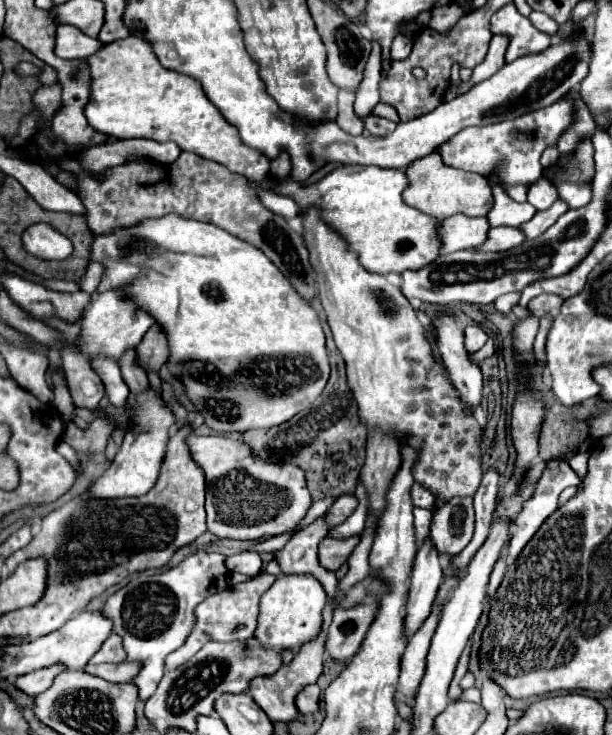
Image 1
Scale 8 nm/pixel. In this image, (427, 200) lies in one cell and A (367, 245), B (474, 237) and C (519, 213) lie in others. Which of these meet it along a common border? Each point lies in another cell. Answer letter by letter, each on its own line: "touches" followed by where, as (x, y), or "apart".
A: touches (414, 206)
B: touches (463, 214)
C: touches (493, 199)

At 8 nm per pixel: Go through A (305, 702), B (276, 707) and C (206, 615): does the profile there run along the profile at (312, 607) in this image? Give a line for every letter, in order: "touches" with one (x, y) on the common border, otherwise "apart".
A: apart
B: touches (320, 630)
C: touches (258, 606)

